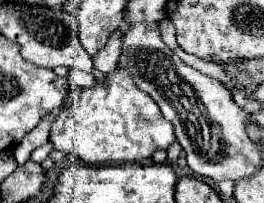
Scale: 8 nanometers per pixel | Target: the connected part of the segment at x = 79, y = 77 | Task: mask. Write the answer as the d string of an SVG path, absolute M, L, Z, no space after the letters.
M70 68L70 80L72 84L84 88L84 86L94 86L94 76L90 72L84 72L84 70L78 70L78 68Z

